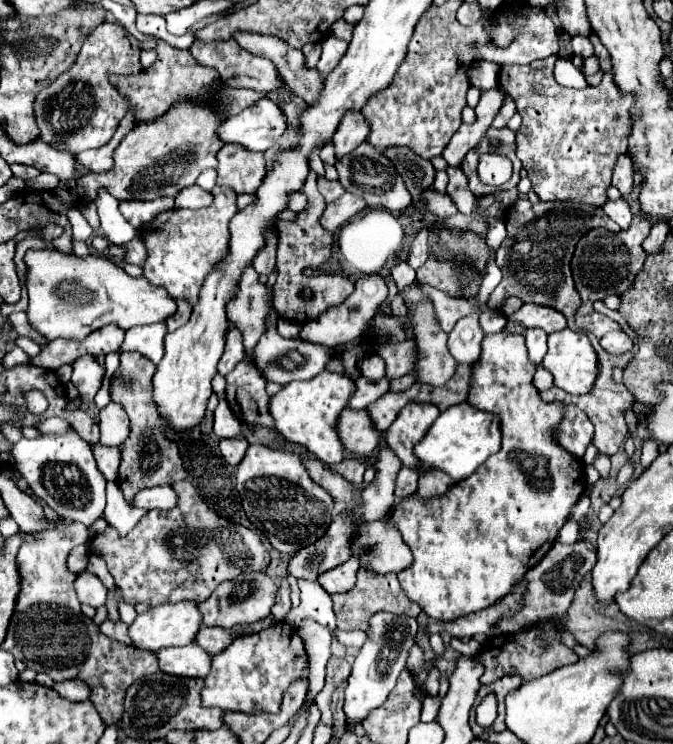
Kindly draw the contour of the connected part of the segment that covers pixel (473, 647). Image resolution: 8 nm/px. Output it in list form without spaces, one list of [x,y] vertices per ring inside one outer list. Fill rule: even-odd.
[[[453,637],[450,646],[461,655],[469,657],[476,655],[482,649],[482,644],[473,638],[468,643],[463,643],[459,638]]]

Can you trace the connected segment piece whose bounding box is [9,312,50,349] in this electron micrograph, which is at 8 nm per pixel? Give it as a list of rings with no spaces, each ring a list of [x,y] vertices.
[[[25,312],[13,313],[9,316],[9,320],[19,336],[27,336],[34,339],[34,341],[40,345],[41,349],[50,342],[45,337],[42,337],[35,329],[29,327]]]

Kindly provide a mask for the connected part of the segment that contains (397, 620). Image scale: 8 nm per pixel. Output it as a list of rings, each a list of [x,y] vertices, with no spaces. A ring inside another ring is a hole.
[[[378,613],[378,615],[374,617],[374,621],[370,623],[370,627],[368,627],[368,631],[366,631],[366,635],[368,635],[368,637],[366,637],[366,643],[362,645],[362,649],[360,649],[360,653],[358,653],[354,665],[352,665],[352,675],[350,675],[348,687],[346,687],[344,713],[346,713],[346,717],[348,717],[348,725],[352,725],[352,723],[362,723],[362,721],[368,717],[368,713],[370,713],[372,709],[380,707],[380,705],[386,701],[388,693],[394,689],[400,671],[406,669],[408,651],[410,651],[410,647],[416,643],[416,639],[414,639],[414,623],[416,623],[416,619],[412,619],[412,617],[406,617],[406,615],[398,617],[398,615],[388,615],[388,613]],[[392,629],[398,629],[398,631],[402,631],[402,635],[404,635],[404,643],[402,643],[400,655],[398,655],[396,659],[390,659],[390,657],[384,653],[388,641],[382,639],[382,635],[384,635],[386,631],[392,631]]]

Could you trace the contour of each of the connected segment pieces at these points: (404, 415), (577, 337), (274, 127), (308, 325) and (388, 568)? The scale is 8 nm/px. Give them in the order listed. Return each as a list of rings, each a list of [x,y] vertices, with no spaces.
[[[408,403],[386,431],[386,443],[394,449],[406,467],[416,469],[418,459],[414,457],[414,445],[426,435],[428,427],[438,419],[440,409],[432,403]]]
[[[562,329],[548,335],[548,353],[542,361],[542,365],[554,375],[554,385],[564,389],[570,395],[584,395],[590,393],[596,377],[598,377],[598,357],[594,347],[590,345],[586,333]]]
[[[260,99],[254,107],[226,119],[218,127],[218,137],[224,143],[242,145],[248,151],[266,151],[276,143],[286,129],[286,117],[270,99]]]
[[[380,275],[360,277],[354,283],[354,293],[346,301],[342,301],[338,307],[330,307],[318,319],[302,323],[296,339],[308,341],[308,343],[314,343],[314,345],[324,345],[324,347],[336,347],[336,345],[354,341],[356,337],[360,337],[364,333],[366,323],[370,323],[370,319],[378,313],[380,305],[386,301],[386,297],[388,297],[388,287],[386,287],[384,277],[380,277]]]
[[[390,513],[384,519],[356,527],[350,553],[360,559],[360,567],[376,575],[400,573],[412,563],[410,547],[406,547],[398,527],[394,527]]]

